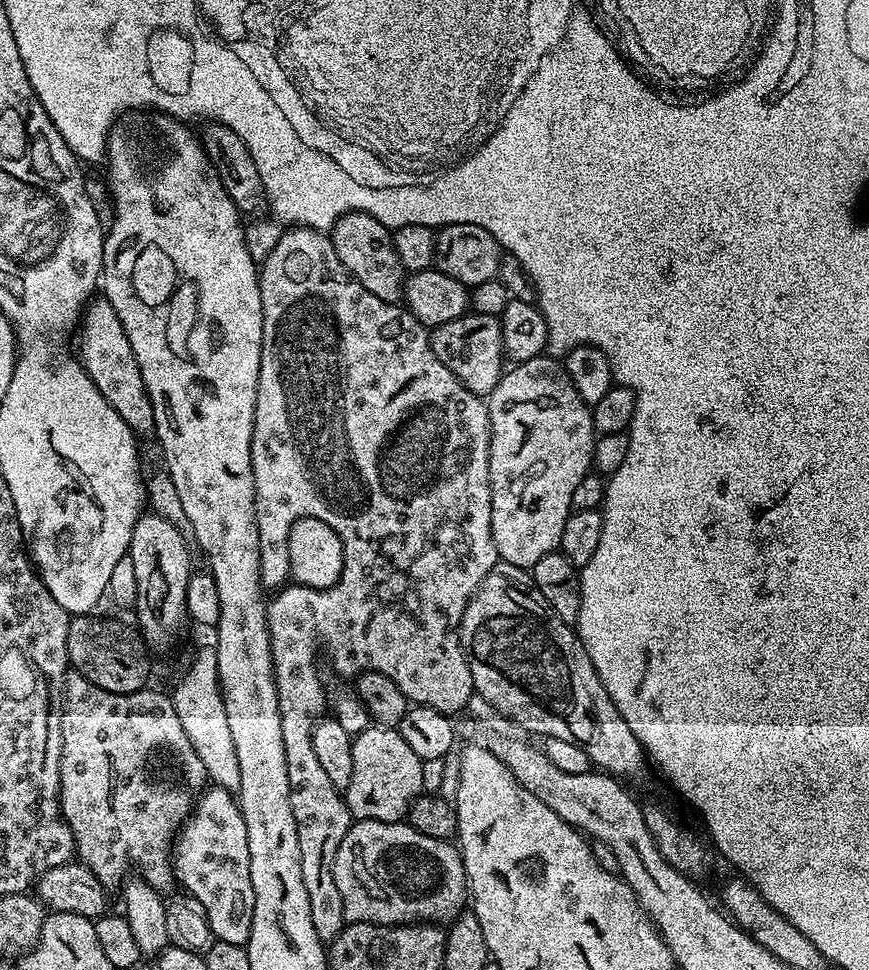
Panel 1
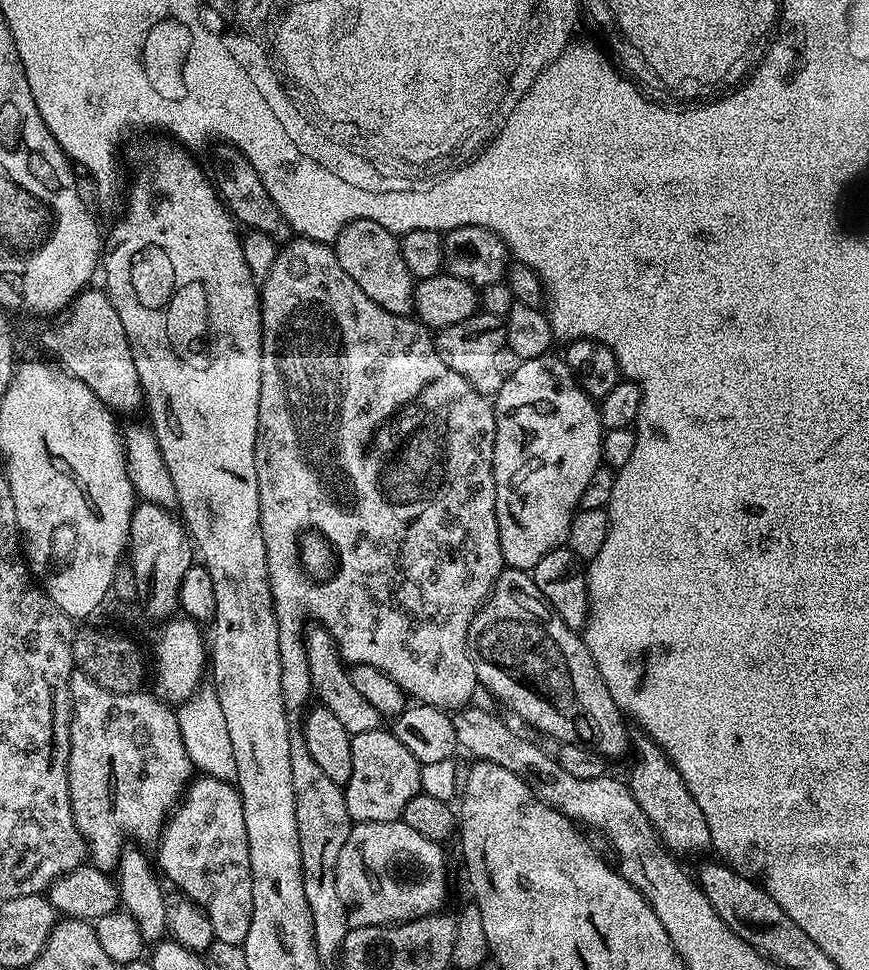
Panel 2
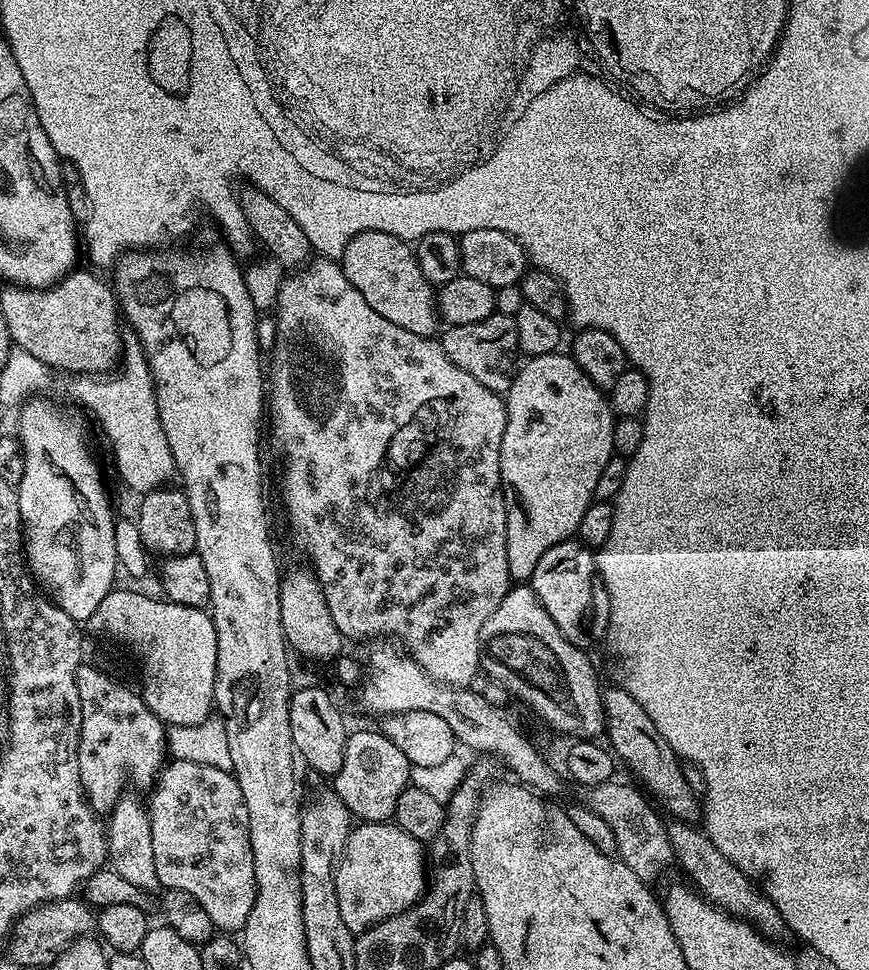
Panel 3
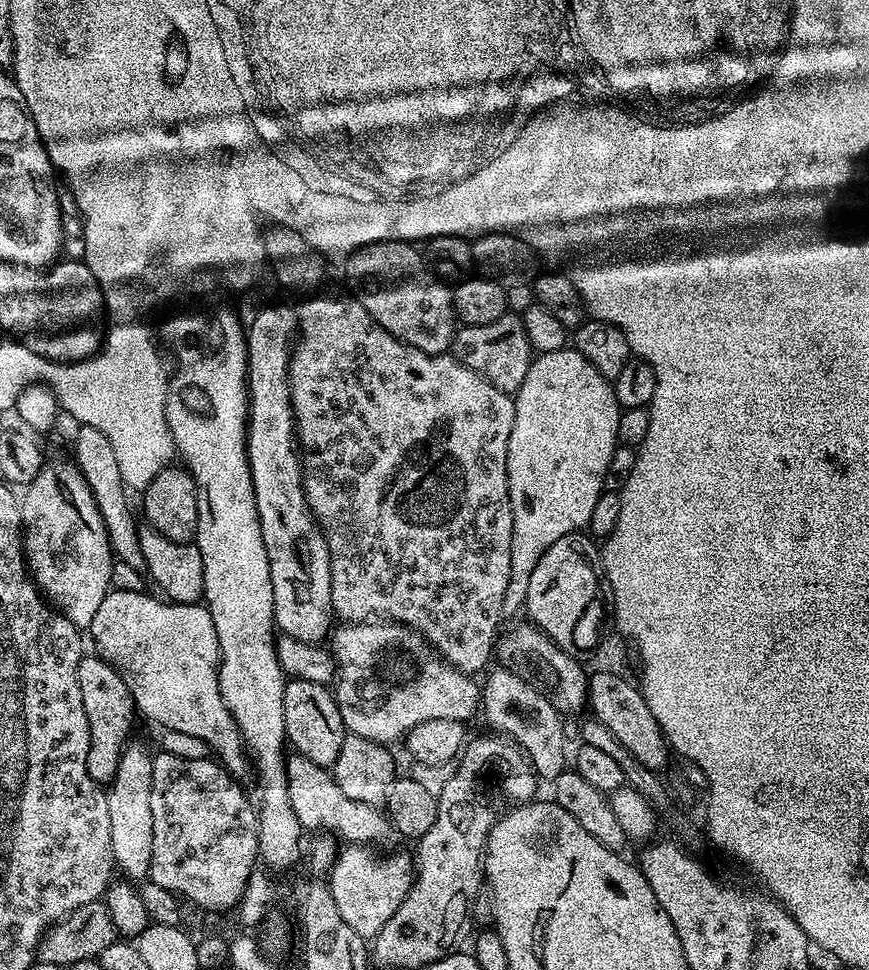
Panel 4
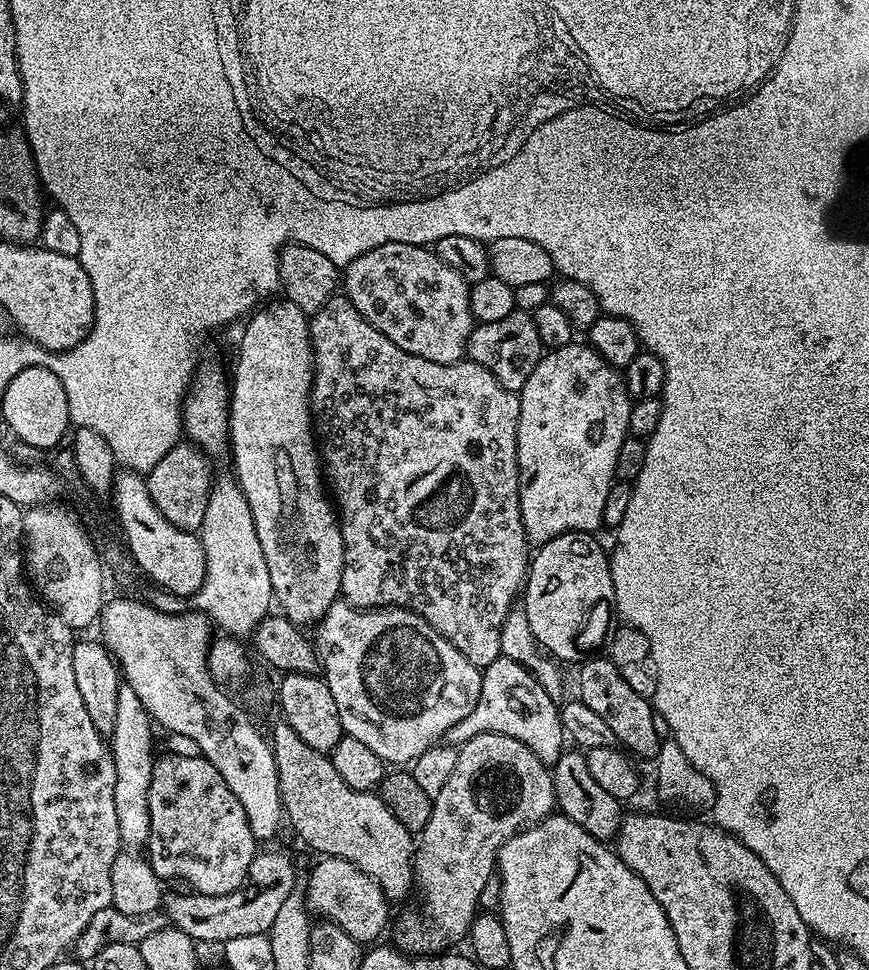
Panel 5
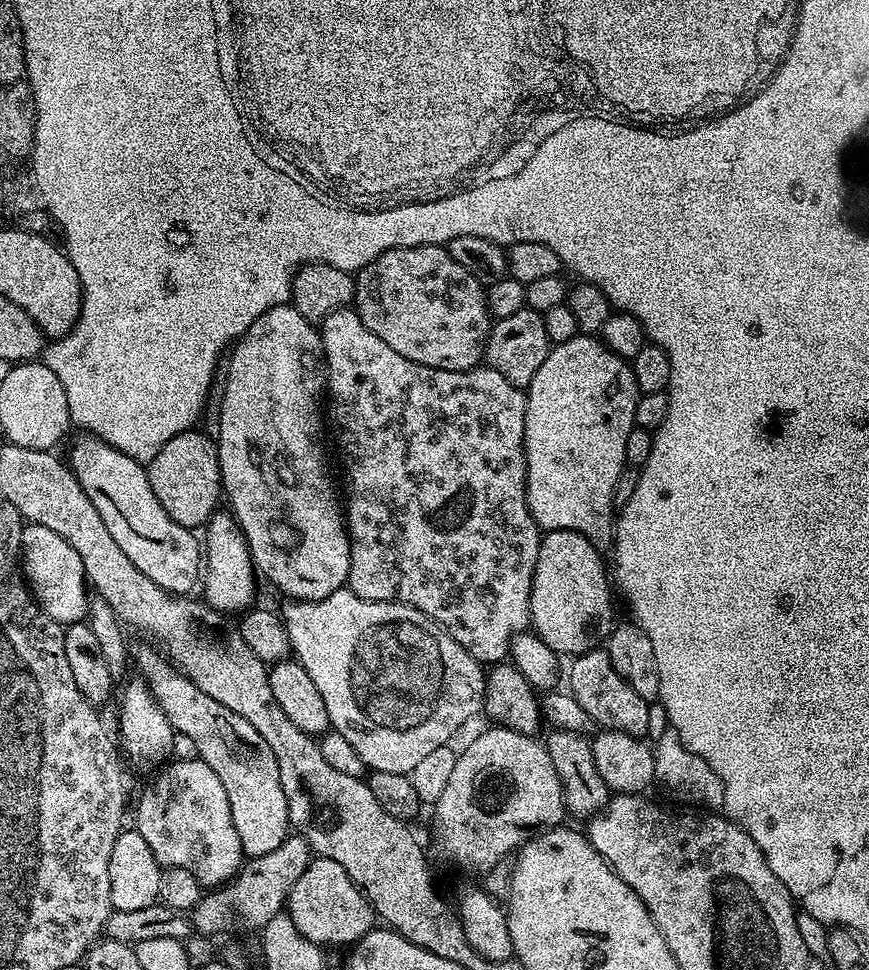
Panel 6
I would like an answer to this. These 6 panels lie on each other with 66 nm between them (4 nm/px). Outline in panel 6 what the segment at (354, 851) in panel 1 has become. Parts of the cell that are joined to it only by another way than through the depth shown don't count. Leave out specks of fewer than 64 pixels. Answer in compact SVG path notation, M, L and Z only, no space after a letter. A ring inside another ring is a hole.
M316 856L310 860L305 873L298 878L294 888L290 890L286 913L297 930L310 942L319 946L355 945L357 940L372 931L378 920L372 910L371 902L352 881L350 874L346 874L346 870L338 866L338 862L325 856Z

